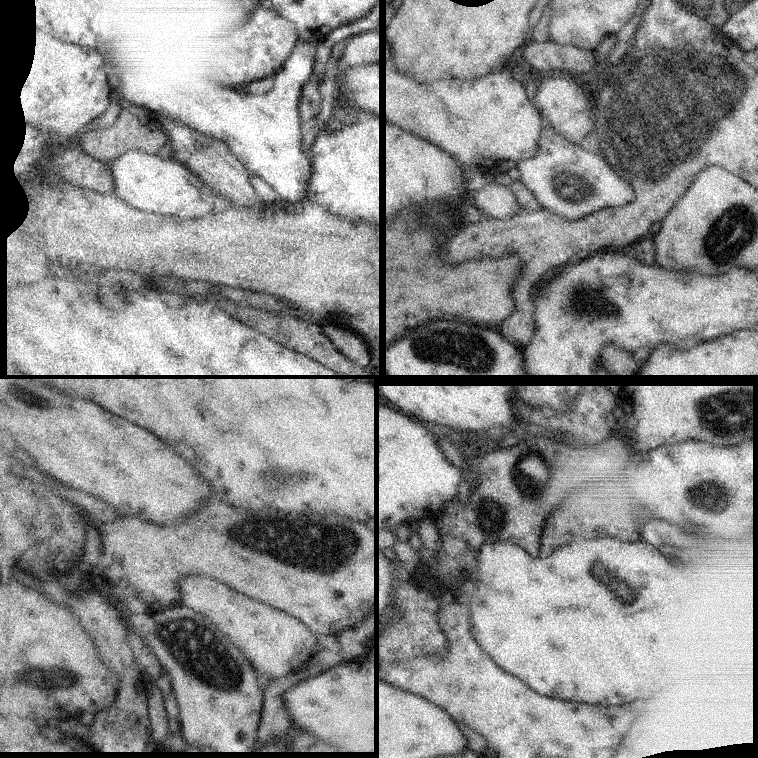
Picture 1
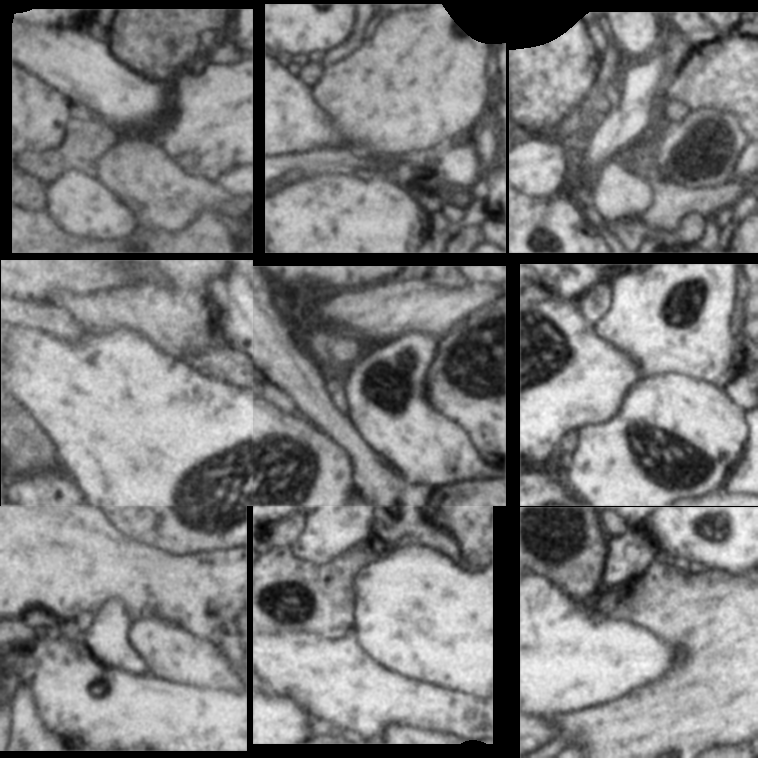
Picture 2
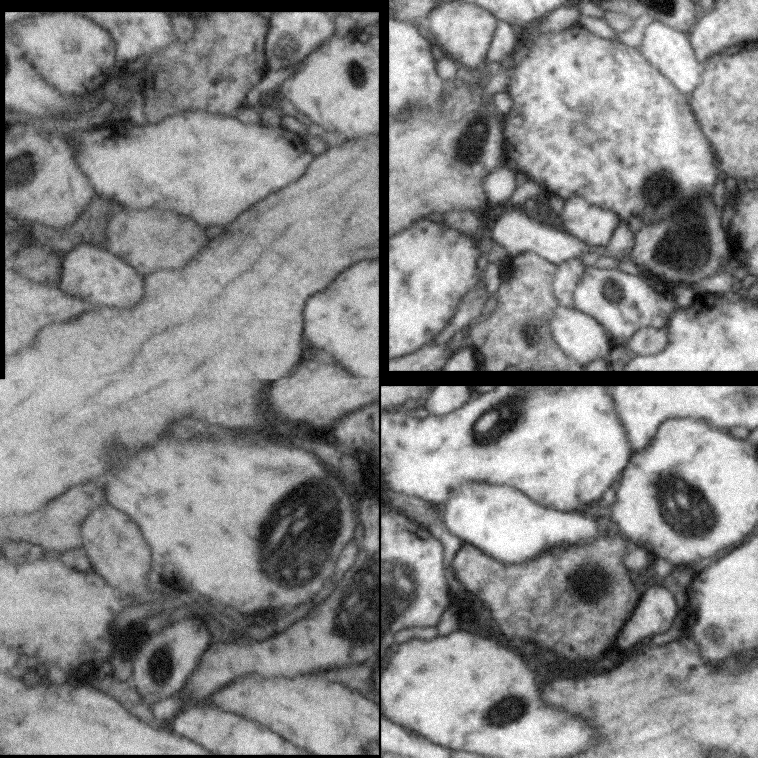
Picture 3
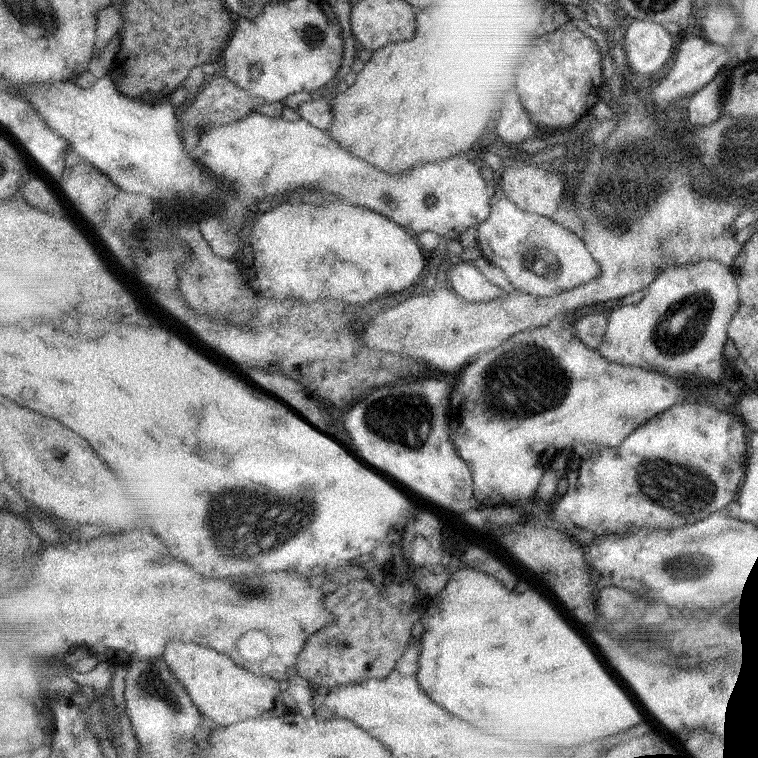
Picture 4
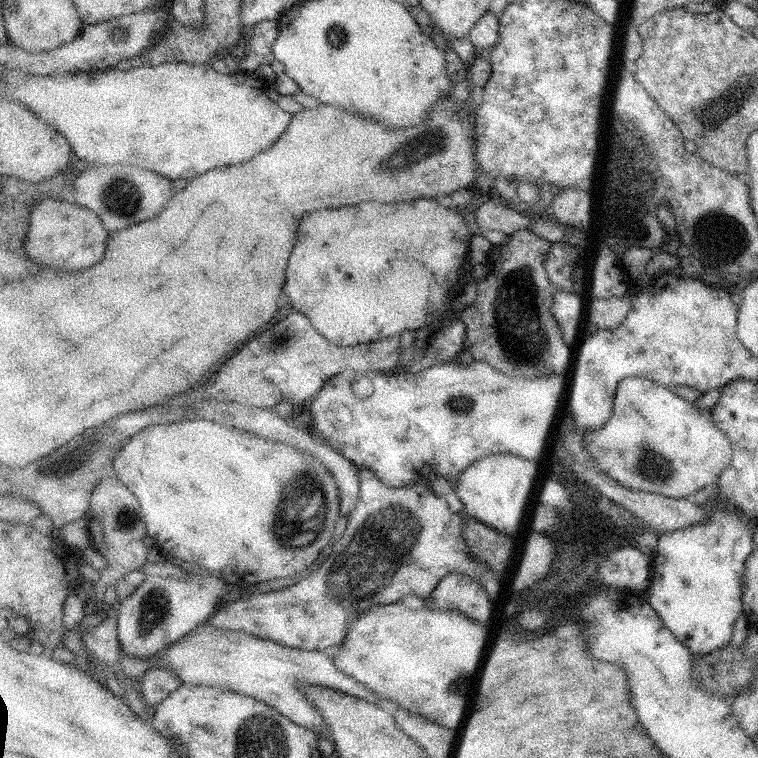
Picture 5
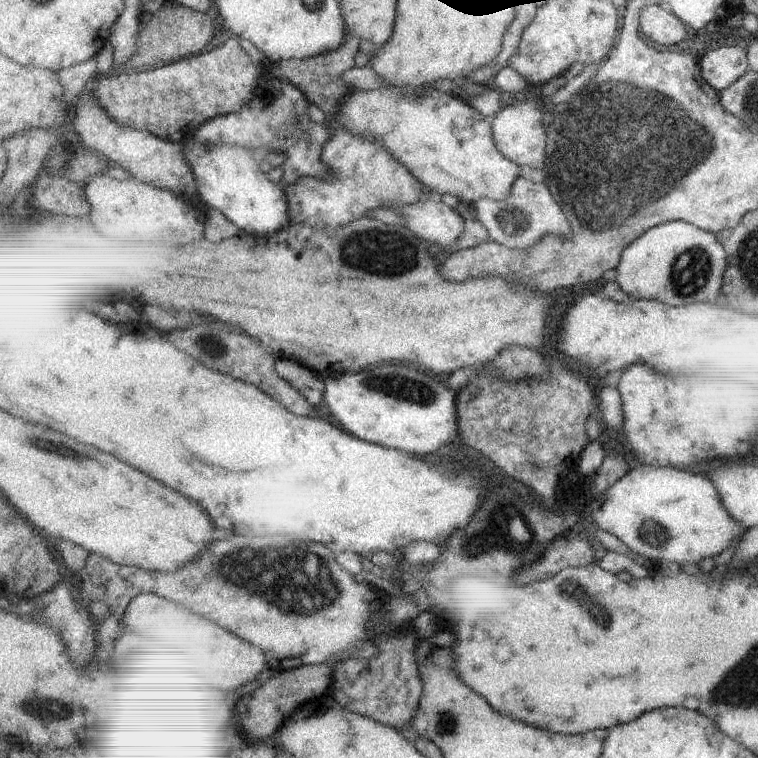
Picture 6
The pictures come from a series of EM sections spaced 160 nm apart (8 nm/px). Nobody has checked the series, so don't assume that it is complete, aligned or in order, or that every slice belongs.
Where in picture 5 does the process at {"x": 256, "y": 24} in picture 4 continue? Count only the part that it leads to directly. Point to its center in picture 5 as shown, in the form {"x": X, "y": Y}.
{"x": 365, "y": 54}

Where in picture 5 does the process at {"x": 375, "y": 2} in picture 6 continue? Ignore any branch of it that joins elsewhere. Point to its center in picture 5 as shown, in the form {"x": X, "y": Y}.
{"x": 456, "y": 6}

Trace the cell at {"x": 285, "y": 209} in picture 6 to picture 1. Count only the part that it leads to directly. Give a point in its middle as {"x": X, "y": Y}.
{"x": 265, "y": 133}

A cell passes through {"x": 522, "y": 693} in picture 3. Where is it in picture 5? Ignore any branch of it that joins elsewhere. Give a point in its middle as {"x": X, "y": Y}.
{"x": 439, "y": 665}

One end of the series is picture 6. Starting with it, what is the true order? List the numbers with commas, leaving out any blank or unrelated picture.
6, 1, 4, 2, 3, 5

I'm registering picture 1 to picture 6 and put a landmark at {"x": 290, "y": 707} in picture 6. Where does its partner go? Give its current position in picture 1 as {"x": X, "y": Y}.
{"x": 330, "y": 672}

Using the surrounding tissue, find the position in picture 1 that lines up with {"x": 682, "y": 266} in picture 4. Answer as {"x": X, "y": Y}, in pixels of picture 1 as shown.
{"x": 728, "y": 191}

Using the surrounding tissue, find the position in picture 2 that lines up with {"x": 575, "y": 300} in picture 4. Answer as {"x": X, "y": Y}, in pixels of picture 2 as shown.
{"x": 576, "y": 270}

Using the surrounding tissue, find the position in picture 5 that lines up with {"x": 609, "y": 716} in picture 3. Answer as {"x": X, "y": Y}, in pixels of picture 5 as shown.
{"x": 574, "y": 669}

